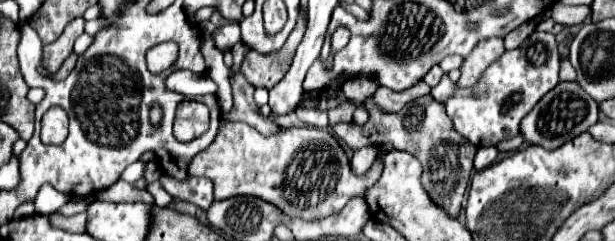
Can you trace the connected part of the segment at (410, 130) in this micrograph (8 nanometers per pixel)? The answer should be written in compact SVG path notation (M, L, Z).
M430 95L408 103L400 113L392 113L392 115L384 115L372 103L372 99L366 99L364 105L370 111L368 123L364 127L350 125L350 123L338 123L336 125L336 135L352 151L356 151L356 149L360 149L368 143L370 145L376 145L376 143L384 145L386 141L390 141L394 145L394 149L412 153L424 167L422 185L424 185L424 189L428 189L428 195L438 205L444 205L444 209L448 209L450 215L456 217L460 213L462 197L464 197L464 191L466 191L468 181L470 181L472 159L476 155L476 145L472 145L470 141L464 141L464 137L460 137L460 133L456 133L452 121L444 113L444 105L434 101Z

